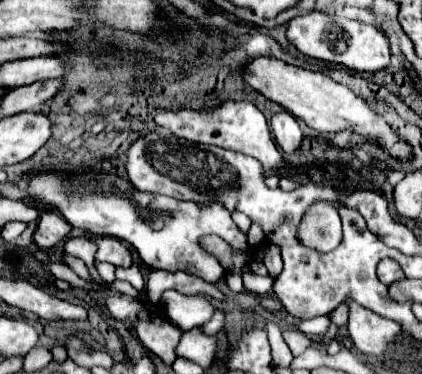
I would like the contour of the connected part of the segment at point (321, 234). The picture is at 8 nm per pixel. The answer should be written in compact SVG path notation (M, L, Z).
M327 201L311 205L297 227L297 241L319 253L333 251L341 243L341 219L335 205Z

